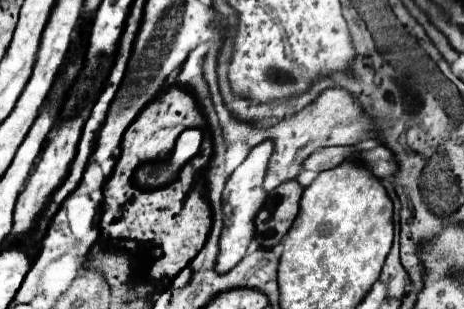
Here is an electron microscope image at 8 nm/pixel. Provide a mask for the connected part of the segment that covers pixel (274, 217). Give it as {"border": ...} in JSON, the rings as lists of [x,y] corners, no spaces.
{"border":[[[289,181],[289,185],[279,185],[267,195],[263,209],[255,217],[255,241],[261,249],[273,249],[281,243],[299,213],[301,193],[299,183]]]}

